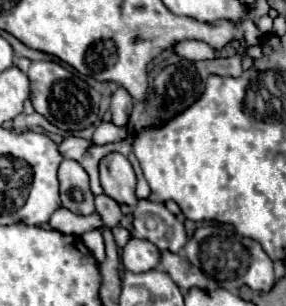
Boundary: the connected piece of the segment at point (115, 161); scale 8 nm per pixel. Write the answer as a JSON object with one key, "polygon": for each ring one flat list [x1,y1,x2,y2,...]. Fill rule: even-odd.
{"polygon":[[109,153,107,157,101,159,99,163,99,173,101,173,101,187,105,195,115,199,119,205,137,205,135,197,135,169,131,161,121,155,121,153]]}

